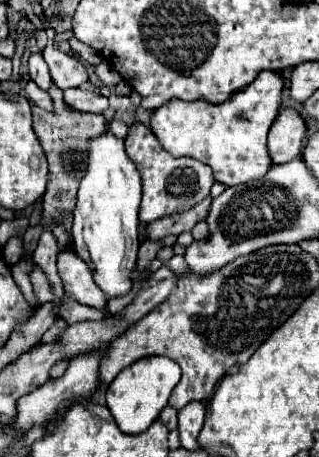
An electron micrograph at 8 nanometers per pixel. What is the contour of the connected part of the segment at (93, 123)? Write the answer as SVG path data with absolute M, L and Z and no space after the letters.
M52 87L48 89L48 95L54 101L56 113L48 113L42 111L40 107L32 107L32 115L34 115L34 131L40 139L40 145L44 147L48 165L50 165L50 173L48 173L48 189L44 195L44 219L40 225L36 227L28 227L28 231L24 233L24 245L34 247L36 241L40 239L40 233L44 227L48 227L52 221L62 221L68 215L72 215L74 207L76 207L76 191L80 185L82 175L86 173L86 155L88 155L88 141L102 135L106 131L106 121L102 115L94 115L94 113L80 113L74 111L70 107L66 107L64 97L62 97L62 89Z

